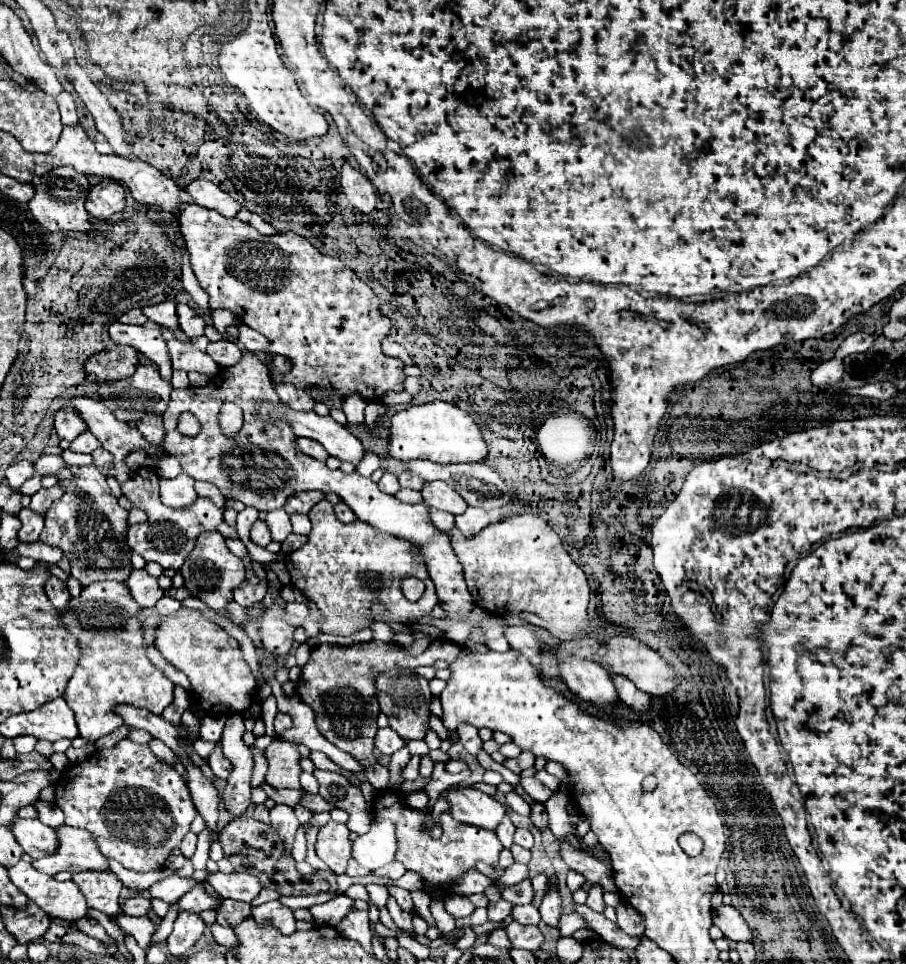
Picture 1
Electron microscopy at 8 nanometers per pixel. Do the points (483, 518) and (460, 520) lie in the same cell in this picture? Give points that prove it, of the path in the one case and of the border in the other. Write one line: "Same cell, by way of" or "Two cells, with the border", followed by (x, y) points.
Same cell, by way of (472, 519)

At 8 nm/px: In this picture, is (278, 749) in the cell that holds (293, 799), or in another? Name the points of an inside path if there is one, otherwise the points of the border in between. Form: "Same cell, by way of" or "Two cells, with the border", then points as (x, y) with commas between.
Two cells, with the border (264, 782), (267, 782), (270, 786), (279, 789), (289, 788), (302, 790)

